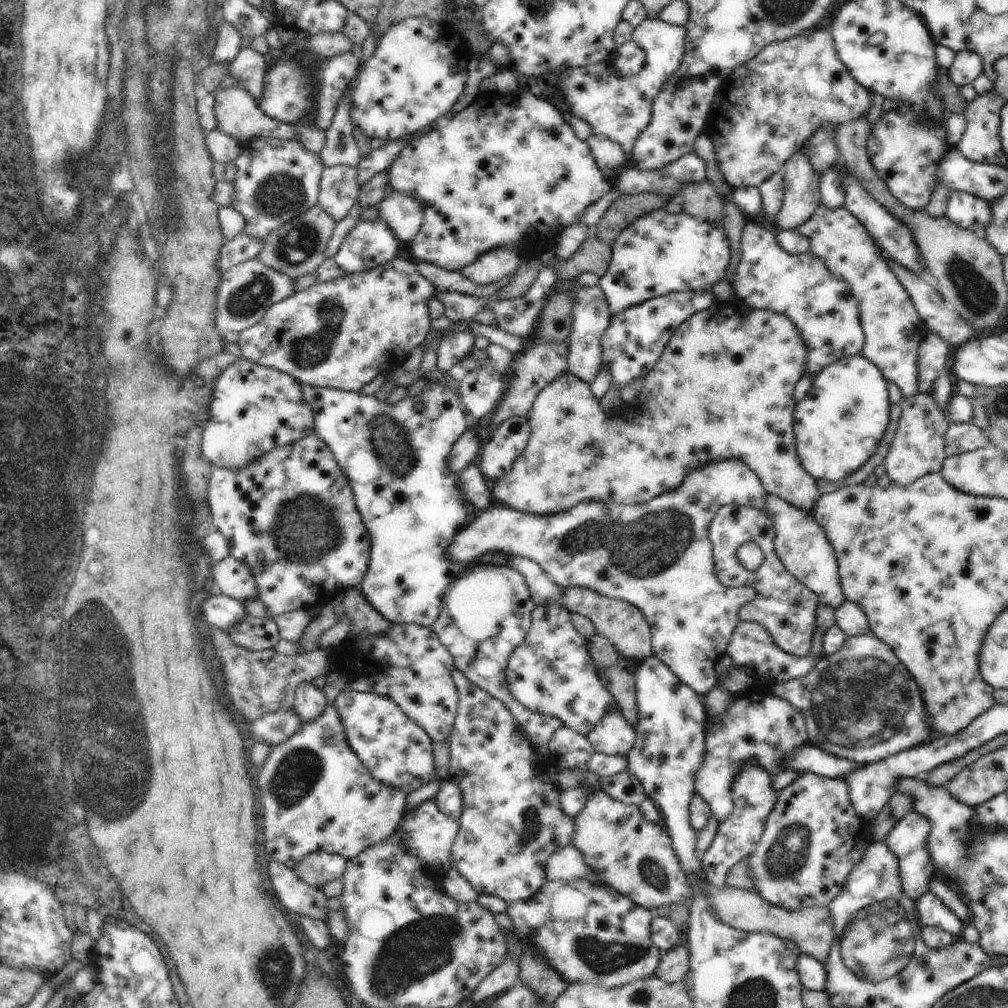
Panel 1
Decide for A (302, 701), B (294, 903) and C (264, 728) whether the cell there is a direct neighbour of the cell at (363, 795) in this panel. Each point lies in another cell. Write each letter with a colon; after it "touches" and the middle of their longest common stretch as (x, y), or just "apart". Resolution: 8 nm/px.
A: touches (316, 718)
B: touches (280, 863)
C: touches (287, 738)

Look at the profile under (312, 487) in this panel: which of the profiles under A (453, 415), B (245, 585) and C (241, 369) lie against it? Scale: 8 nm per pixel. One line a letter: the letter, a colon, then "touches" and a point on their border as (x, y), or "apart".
A: touches (353, 500)
B: touches (249, 569)
C: touches (263, 454)

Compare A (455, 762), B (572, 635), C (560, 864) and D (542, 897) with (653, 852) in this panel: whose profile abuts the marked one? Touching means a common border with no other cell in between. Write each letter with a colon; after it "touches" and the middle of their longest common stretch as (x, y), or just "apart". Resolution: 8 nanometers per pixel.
A: touches (573, 831)
B: touches (573, 730)
C: touches (585, 862)
D: touches (626, 896)

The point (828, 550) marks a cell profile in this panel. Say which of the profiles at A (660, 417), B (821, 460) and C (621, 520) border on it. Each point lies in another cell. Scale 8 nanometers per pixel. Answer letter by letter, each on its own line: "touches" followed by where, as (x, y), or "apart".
A: touches (790, 503)
B: apart
C: touches (765, 502)

